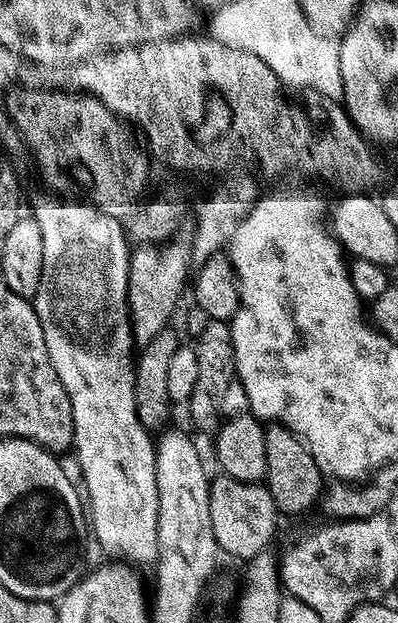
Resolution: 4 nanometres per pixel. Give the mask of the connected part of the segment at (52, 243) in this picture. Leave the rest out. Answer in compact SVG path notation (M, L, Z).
M49 197L53 199L37 199L33 203L31 217L39 225L39 233L43 233L43 273L39 277L39 289L31 300L35 313L43 325L43 337L47 341L47 353L51 357L51 365L55 365L55 373L59 373L59 381L63 381L63 389L67 389L67 397L71 397L71 413L73 414L73 447L77 451L77 463L81 466L81 475L85 478L87 496L87 519L91 524L91 535L106 551L106 556L114 560L129 560L134 564L152 564L157 558L157 518L159 517L159 489L155 481L155 457L157 449L154 436L139 421L139 413L135 409L135 340L133 325L129 318L129 256L131 240L121 219L103 213L88 201L69 203L65 197Z

